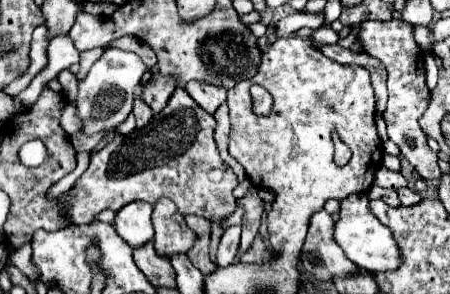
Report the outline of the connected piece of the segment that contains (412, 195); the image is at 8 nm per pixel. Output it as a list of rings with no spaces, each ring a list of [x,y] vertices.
[[[408,187],[398,189],[398,197],[400,197],[400,203],[402,203],[404,207],[408,207],[408,205],[414,205],[414,203],[420,203],[420,201],[422,201],[420,193],[416,193],[414,189],[408,189]]]

